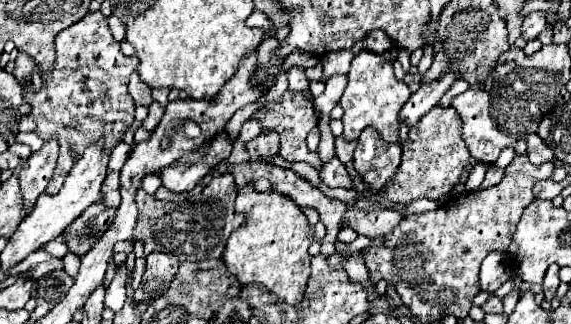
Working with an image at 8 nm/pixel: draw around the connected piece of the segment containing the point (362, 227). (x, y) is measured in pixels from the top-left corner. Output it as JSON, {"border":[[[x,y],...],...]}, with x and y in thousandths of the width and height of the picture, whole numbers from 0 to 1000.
{"border":[[[613,633],[599,694],[616,701],[627,725],[637,725],[637,731],[644,731],[651,744],[669,744],[669,738],[676,738],[676,725],[683,725],[683,713],[701,682],[704,682],[704,664],[694,645],[644,657],[644,651],[630,651],[630,645]]]}

